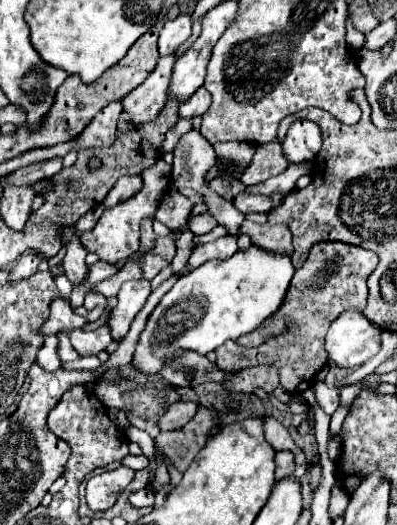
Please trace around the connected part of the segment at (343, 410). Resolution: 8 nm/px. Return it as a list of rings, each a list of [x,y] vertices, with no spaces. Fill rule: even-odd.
[[[340,404],[334,414],[331,416],[329,430],[333,437],[340,434],[342,423],[349,413],[350,406],[351,405]]]

